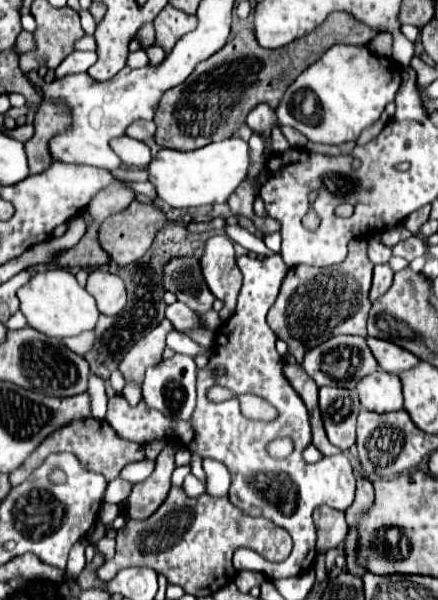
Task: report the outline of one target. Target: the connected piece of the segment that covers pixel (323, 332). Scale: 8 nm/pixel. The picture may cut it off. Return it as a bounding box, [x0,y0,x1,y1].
[268,240,372,364]

